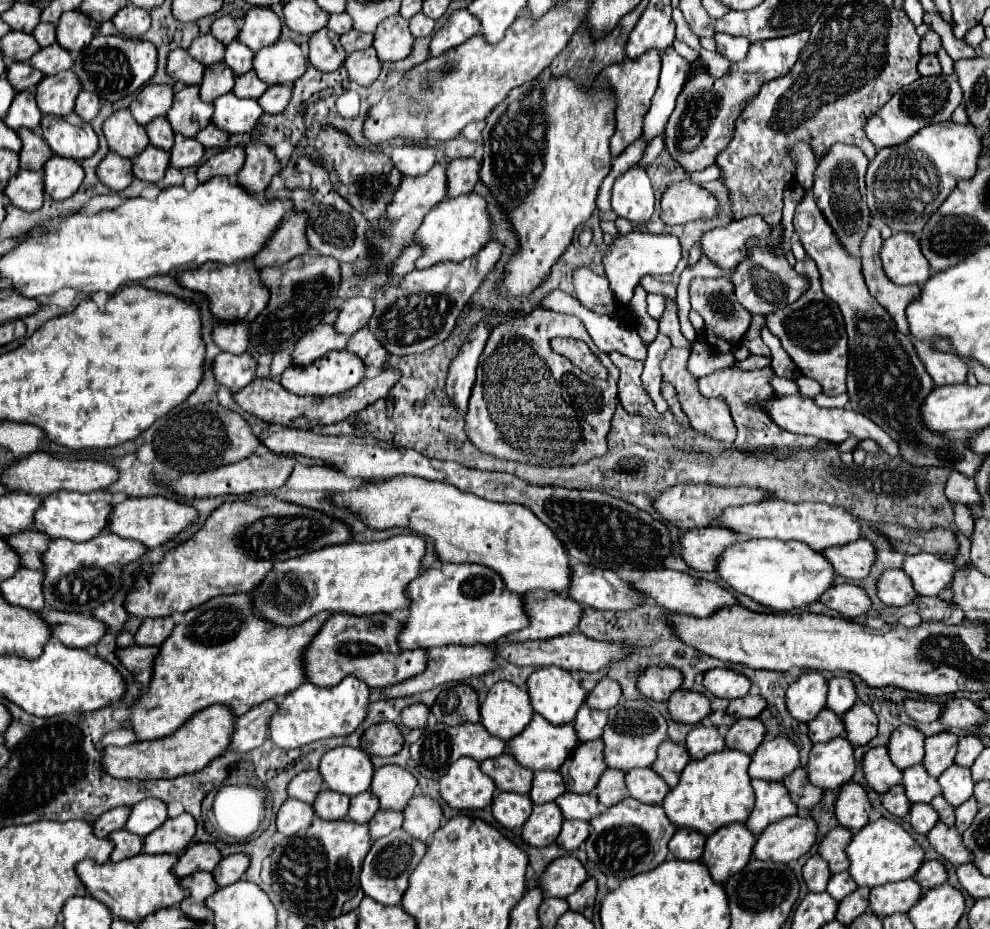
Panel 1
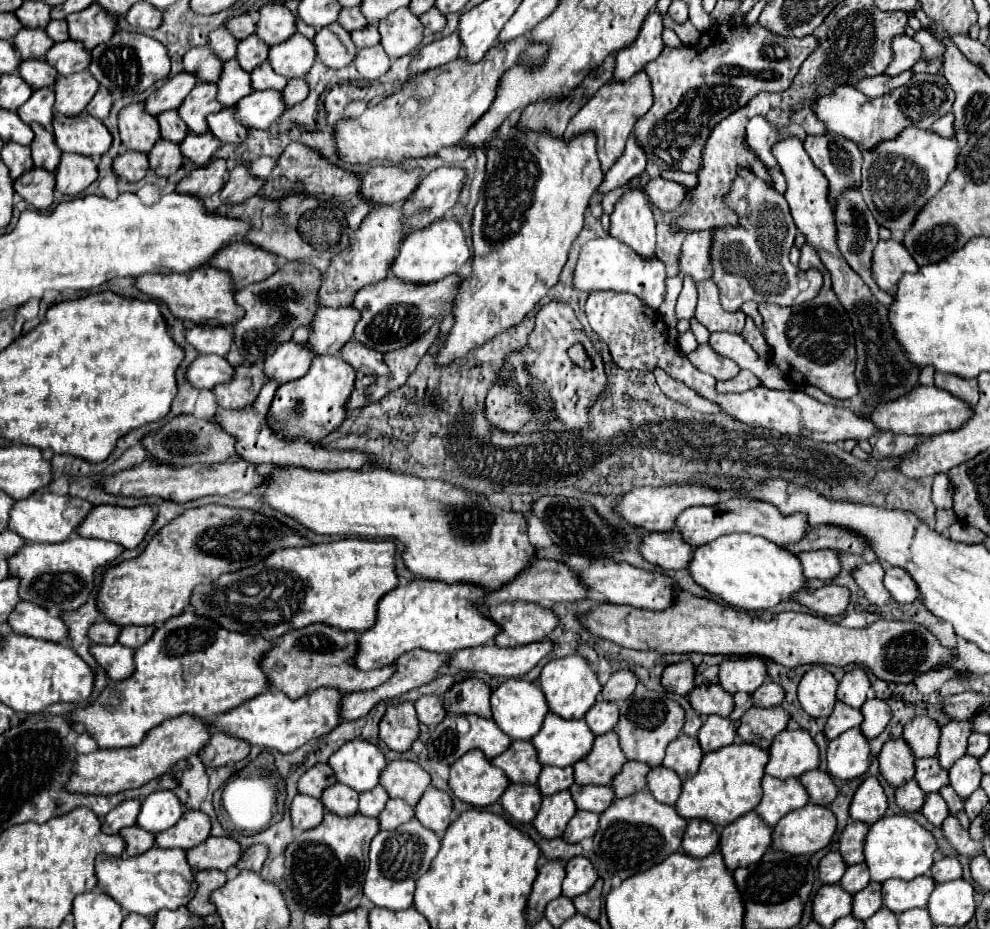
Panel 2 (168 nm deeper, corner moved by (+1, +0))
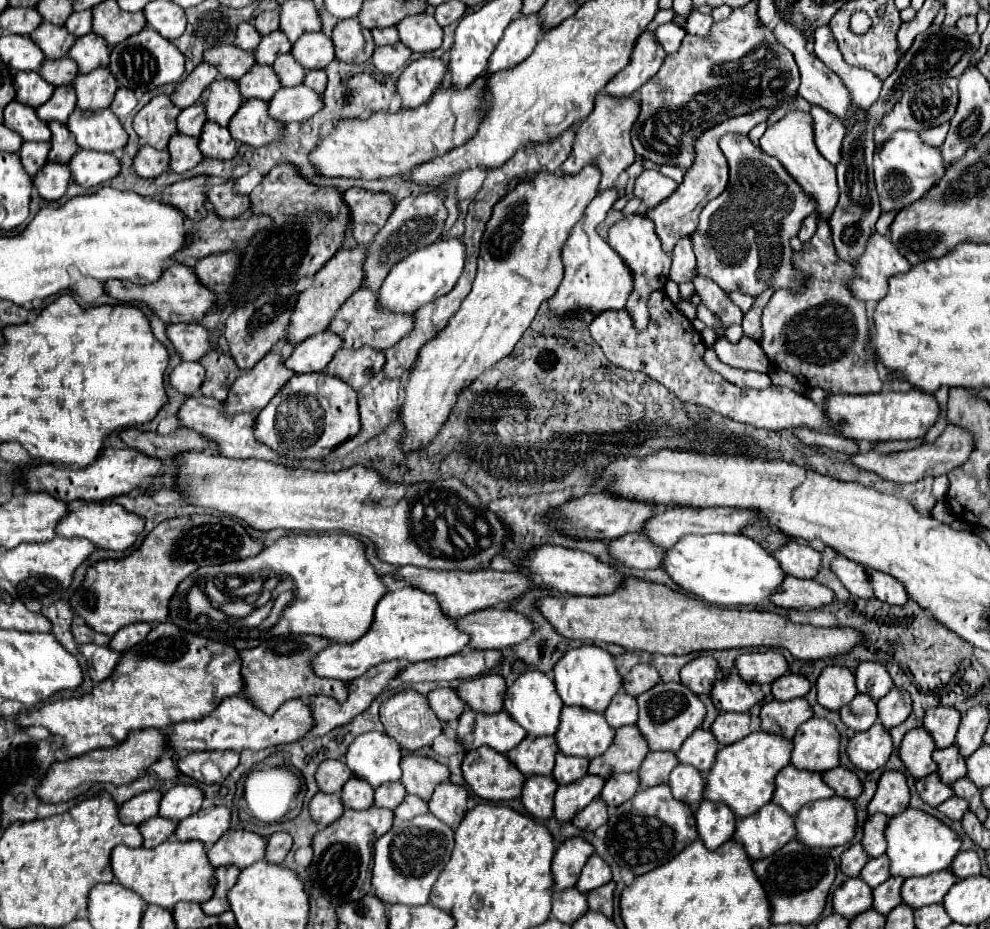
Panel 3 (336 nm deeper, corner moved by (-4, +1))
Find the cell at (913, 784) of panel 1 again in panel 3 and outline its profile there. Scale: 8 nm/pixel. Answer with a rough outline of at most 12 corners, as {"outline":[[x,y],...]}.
{"outline":[[957,745],[933,751],[937,775],[951,785],[965,777]]}

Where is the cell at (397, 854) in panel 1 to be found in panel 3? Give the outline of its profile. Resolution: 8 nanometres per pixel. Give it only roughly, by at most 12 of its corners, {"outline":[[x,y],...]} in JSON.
{"outline":[[431,813],[373,845],[373,893],[427,903],[453,829]]}

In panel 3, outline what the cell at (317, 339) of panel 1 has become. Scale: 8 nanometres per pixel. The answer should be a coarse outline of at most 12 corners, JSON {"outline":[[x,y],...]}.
{"outline":[[269,351],[237,377],[225,401],[231,415],[261,411],[293,375]]}

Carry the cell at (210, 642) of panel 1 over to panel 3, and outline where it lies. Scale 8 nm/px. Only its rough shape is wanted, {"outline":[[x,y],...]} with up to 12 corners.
{"outline":[[153,627],[91,695],[19,715],[69,757],[243,693],[235,645]]}

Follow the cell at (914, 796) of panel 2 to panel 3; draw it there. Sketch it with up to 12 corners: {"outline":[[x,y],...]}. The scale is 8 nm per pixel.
{"outline":[[935,773],[915,783],[923,803],[941,805],[953,795]]}

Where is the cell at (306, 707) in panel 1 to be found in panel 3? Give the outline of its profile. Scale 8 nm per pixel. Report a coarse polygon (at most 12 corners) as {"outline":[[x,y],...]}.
{"outline":[[247,695],[175,723],[171,751],[261,751],[315,727],[307,699],[265,715]]}

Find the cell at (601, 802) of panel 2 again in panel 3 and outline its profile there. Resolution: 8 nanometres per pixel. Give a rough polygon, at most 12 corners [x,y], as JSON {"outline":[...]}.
{"outline":[[619,773],[605,781],[599,797],[621,805],[639,789],[637,773]]}

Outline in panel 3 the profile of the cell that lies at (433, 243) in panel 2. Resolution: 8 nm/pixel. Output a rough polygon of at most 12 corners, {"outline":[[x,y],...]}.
{"outline":[[435,241],[401,259],[379,289],[399,313],[445,295],[463,273],[465,243]]}

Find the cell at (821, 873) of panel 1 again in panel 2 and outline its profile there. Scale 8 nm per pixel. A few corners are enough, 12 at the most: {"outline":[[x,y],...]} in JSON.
{"outline":[[838,850],[828,852],[818,868],[824,884],[838,884],[848,866]]}

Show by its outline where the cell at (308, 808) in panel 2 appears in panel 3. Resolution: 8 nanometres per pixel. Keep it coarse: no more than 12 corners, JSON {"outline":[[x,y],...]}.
{"outline":[[315,793],[309,801],[311,819],[319,829],[341,817],[339,795]]}

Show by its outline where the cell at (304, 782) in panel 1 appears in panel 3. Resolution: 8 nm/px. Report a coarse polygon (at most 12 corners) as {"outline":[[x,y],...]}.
{"outline":[[325,761],[315,773],[323,793],[339,793],[351,779],[343,761]]}

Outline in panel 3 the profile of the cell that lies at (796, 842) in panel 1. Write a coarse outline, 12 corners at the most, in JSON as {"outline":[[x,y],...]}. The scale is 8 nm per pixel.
{"outline":[[829,797],[795,815],[797,841],[837,847],[853,839],[853,801]]}

